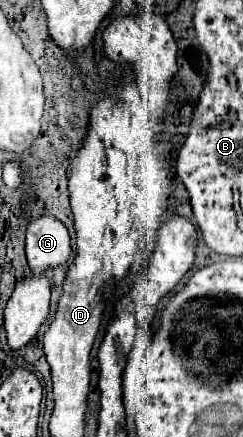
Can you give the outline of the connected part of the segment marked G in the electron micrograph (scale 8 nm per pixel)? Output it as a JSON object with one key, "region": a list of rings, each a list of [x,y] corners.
{"region":[[[39,217],[27,227],[29,269],[43,273],[65,265],[73,255],[71,237],[65,225],[53,217]]]}

